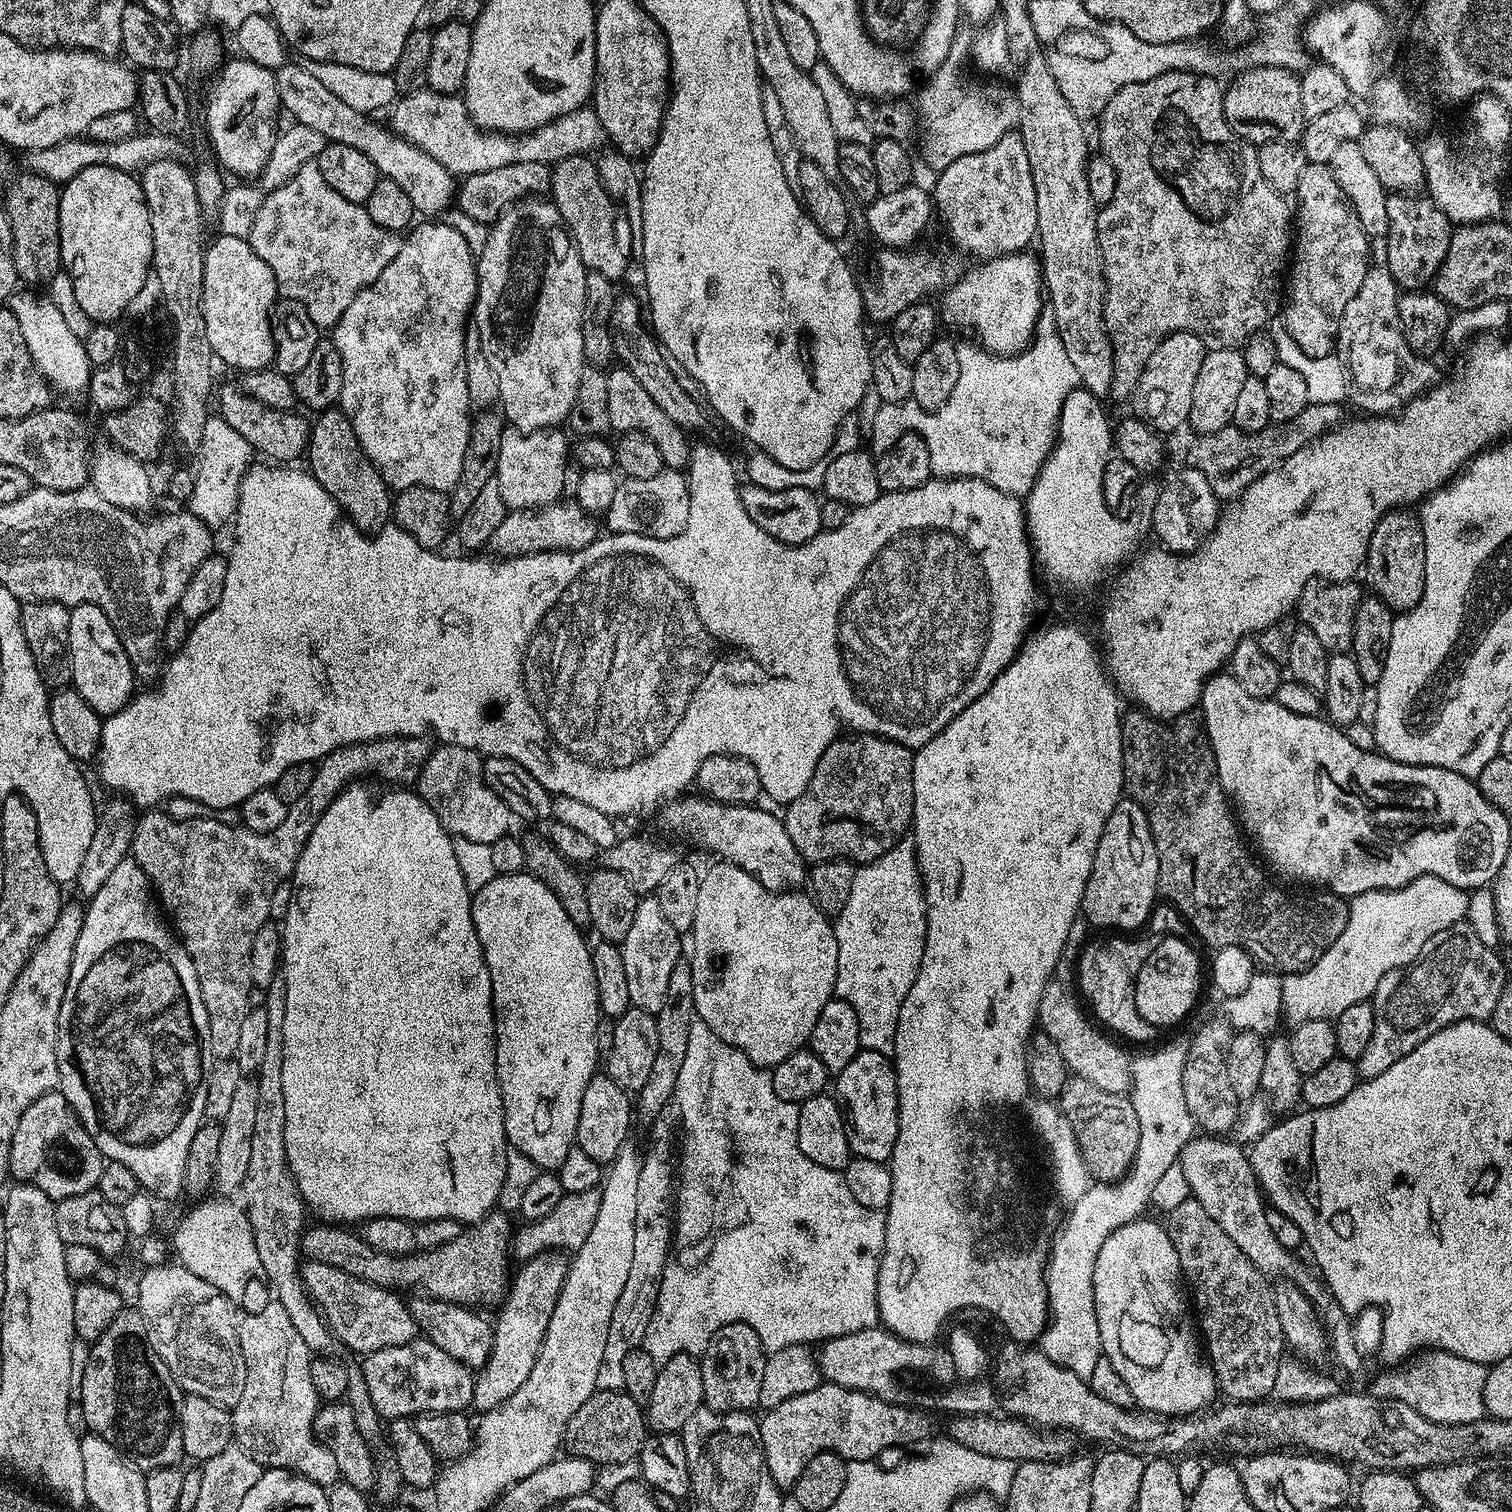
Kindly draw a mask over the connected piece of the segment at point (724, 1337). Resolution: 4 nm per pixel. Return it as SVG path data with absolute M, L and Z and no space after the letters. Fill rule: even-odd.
M728 1323L715 1332L700 1358L705 1407L715 1412L745 1412L758 1406L761 1379L768 1369L767 1353L761 1346L760 1335L746 1323Z

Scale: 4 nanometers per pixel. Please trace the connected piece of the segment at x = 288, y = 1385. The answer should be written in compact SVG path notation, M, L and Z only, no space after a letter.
M274 1298L259 1314L247 1314L239 1321L240 1349L246 1362L246 1390L238 1398L232 1414L232 1435L235 1443L250 1454L260 1464L261 1469L285 1468L297 1476L305 1476L325 1492L330 1493L338 1482L338 1462L334 1454L326 1450L324 1444L316 1443L312 1435L312 1423L318 1407L318 1397L314 1382L310 1382L313 1357L308 1356L308 1348L300 1344L300 1332L284 1304Z

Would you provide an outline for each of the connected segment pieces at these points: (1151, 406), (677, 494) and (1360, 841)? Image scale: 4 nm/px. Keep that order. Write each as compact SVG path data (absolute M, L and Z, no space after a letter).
M1193 332L1170 333L1158 350L1150 354L1150 362L1146 362L1142 378L1138 378L1136 391L1130 397L1130 404L1136 407L1136 419L1143 420L1161 434L1172 432L1175 428L1183 429L1188 422L1194 382L1198 379L1198 370L1202 370L1205 351L1204 343Z
M665 470L654 474L654 478L625 479L617 483L614 502L610 502L606 513L607 531L612 534L642 534L663 540L674 538L686 526L694 506L694 496L688 493L688 485L688 476L680 470Z
M1231 674L1214 675L1204 683L1198 712L1202 717L1203 731L1208 731L1207 747L1214 750L1216 769L1220 784L1224 787L1224 795L1234 805L1235 815L1243 831L1251 837L1254 844L1256 839L1255 847L1258 852L1260 847L1261 854L1272 863L1273 873L1276 871L1288 880L1301 880L1304 884L1321 884L1336 896L1351 898L1367 892L1390 892L1393 888L1405 888L1407 884L1413 884L1416 879L1425 875L1426 866L1431 866L1442 855L1442 770L1438 766L1403 764L1391 760L1379 751L1364 752L1354 746L1343 727L1335 728L1331 719L1319 720L1316 716L1303 716L1303 711L1286 709L1274 698L1254 698Z

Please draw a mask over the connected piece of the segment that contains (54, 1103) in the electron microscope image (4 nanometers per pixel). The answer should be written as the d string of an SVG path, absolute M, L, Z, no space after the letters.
M58 1090L42 1094L42 1098L35 1100L32 1105L18 1118L18 1127L14 1130L12 1139L12 1158L10 1161L10 1180L12 1184L26 1184L31 1182L38 1190L46 1193L53 1202L74 1198L74 1194L86 1194L96 1190L106 1161L98 1150L94 1138L90 1138L84 1129L84 1123L76 1116L76 1111L66 1102L66 1098Z

